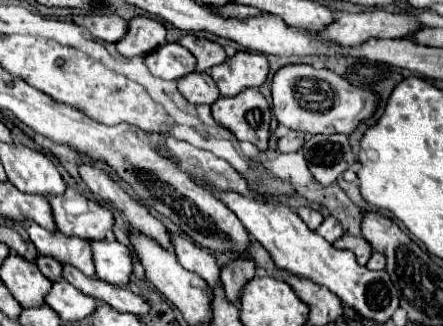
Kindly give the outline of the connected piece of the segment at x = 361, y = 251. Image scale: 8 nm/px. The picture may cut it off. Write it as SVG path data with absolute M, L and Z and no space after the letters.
M343 234L339 240L333 242L333 246L341 248L341 250L351 250L357 256L357 262L361 266L367 264L367 260L369 260L369 256L373 252L371 244L365 238L361 238L361 236L349 236L349 234Z

